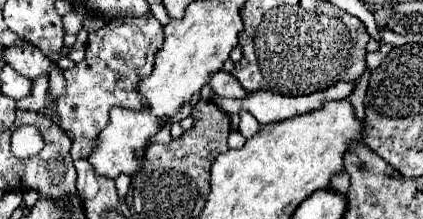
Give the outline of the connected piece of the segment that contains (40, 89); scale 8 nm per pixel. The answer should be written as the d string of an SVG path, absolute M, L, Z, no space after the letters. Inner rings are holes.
M38 78L38 80L34 80L34 86L32 86L32 92L28 94L28 98L24 98L24 100L18 100L16 102L16 108L18 110L34 110L34 112L38 112L38 110L42 110L42 108L54 108L54 102L48 98L48 78Z

